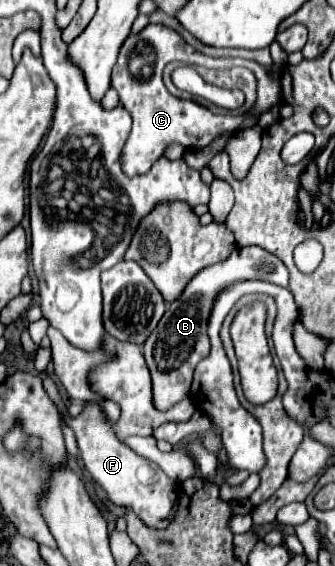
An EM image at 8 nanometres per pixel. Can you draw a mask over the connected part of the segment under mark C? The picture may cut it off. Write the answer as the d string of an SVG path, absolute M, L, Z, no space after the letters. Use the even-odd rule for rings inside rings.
M148 24L142 32L130 34L118 54L118 62L112 70L112 88L120 96L120 106L126 108L132 116L132 132L122 148L120 154L120 166L126 176L138 176L152 168L152 164L164 154L164 148L172 142L182 144L186 150L202 150L212 140L220 138L224 132L236 134L240 130L248 130L256 124L258 116L276 106L282 100L282 88L280 88L280 68L262 68L262 64L256 64L252 60L242 58L210 58L202 52L194 50L190 44L178 36L168 26L162 24ZM168 62L184 62L184 64L202 64L210 68L230 68L230 66L244 66L250 68L258 78L258 100L252 106L248 114L240 116L214 116L208 112L208 108L198 106L190 100L178 100L174 98L164 82L162 82L162 70Z

